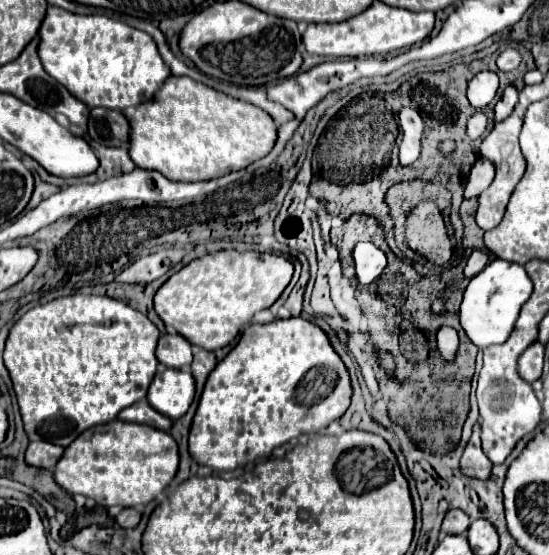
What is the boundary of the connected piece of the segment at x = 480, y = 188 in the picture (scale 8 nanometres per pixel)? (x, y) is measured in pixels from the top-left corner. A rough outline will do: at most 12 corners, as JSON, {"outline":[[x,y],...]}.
{"outline":[[479,157],[464,198],[480,196],[494,178],[494,164]]}

